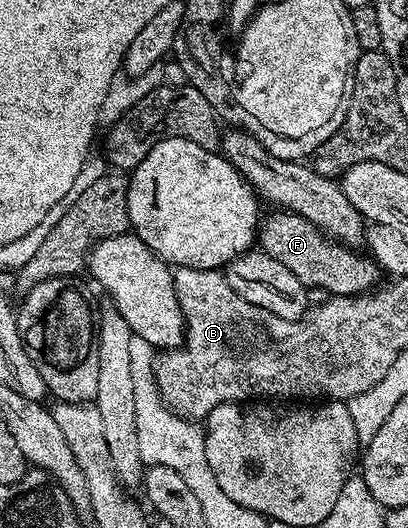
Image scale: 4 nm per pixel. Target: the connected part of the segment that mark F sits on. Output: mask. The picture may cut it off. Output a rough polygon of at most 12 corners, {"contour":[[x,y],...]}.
{"contour":[[273,209],[260,250],[305,288],[364,295],[383,272],[307,217]]}

